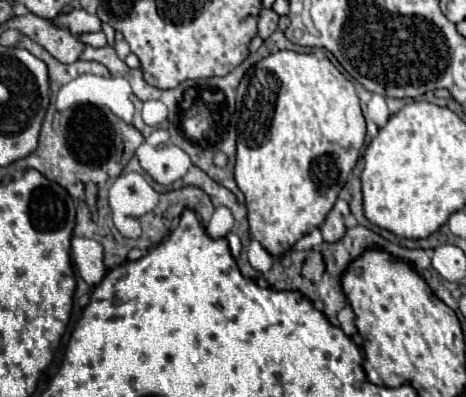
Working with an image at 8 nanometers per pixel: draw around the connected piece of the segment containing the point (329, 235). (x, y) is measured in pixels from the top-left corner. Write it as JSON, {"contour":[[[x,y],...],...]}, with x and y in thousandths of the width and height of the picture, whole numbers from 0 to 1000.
{"contour":[[[725,499],[721,514],[712,519],[712,529],[704,534],[695,564],[687,569],[687,584],[695,594],[700,610],[721,610],[725,599],[734,599],[742,569],[738,569],[738,544],[751,539],[751,524],[747,524],[747,509]]]}

